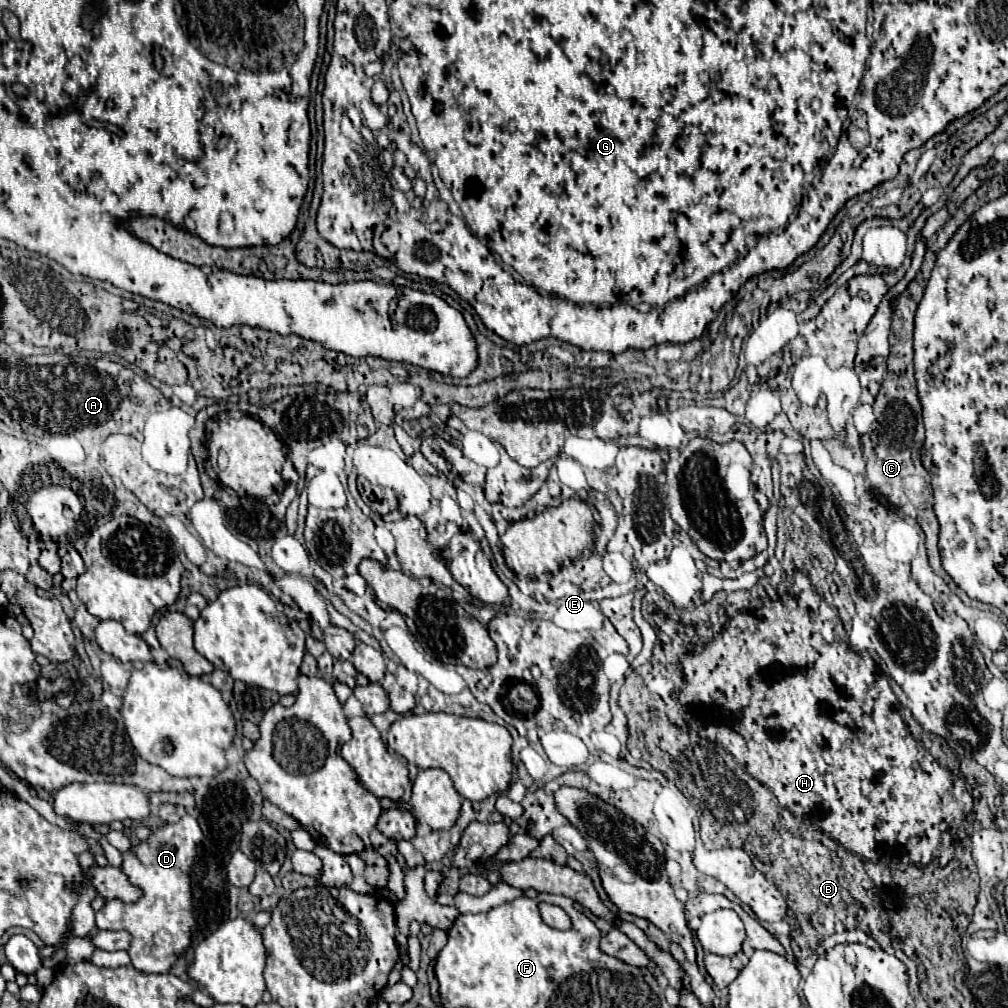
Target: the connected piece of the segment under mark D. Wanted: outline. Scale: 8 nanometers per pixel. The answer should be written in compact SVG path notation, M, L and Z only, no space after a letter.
M184 815L176 825L162 825L148 841L142 841L140 845L134 845L130 853L124 853L122 871L144 891L144 897L132 905L126 905L118 899L108 901L96 913L96 927L100 931L126 929L132 933L128 955L132 959L132 967L140 973L168 973L176 955L190 945L194 917L188 869L194 863L203 837L198 821L190 815Z

